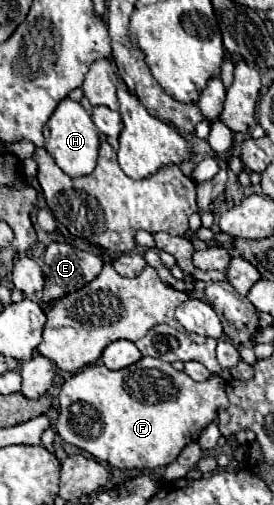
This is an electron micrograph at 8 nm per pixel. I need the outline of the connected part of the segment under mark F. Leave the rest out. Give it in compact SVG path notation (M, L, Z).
M141 358L139 362L115 372L103 364L93 364L67 378L61 386L55 430L63 442L89 452L99 462L107 462L113 468L151 470L175 462L183 446L195 442L201 430L211 424L217 418L217 412L225 410L225 406L229 406L229 400L225 394L225 380L221 376L195 382L161 358Z

